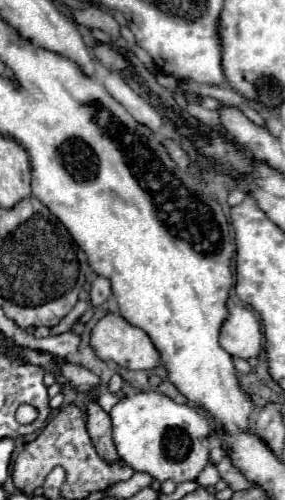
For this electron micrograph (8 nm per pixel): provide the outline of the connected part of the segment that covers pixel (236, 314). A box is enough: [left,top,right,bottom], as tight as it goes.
[219,305,263,359]

